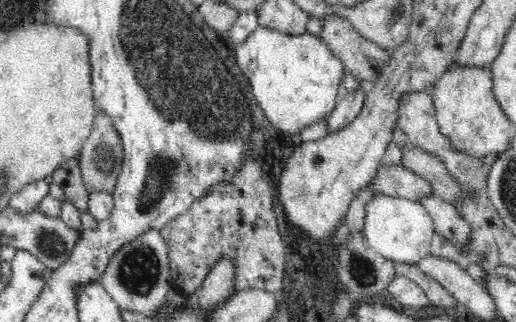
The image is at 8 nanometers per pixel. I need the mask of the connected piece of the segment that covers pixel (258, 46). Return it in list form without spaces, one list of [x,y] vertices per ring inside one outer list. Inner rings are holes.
[[[258,27],[243,45],[236,47],[236,57],[268,121],[279,131],[297,133],[327,118],[347,91],[345,62],[321,38],[306,31],[289,35]]]

